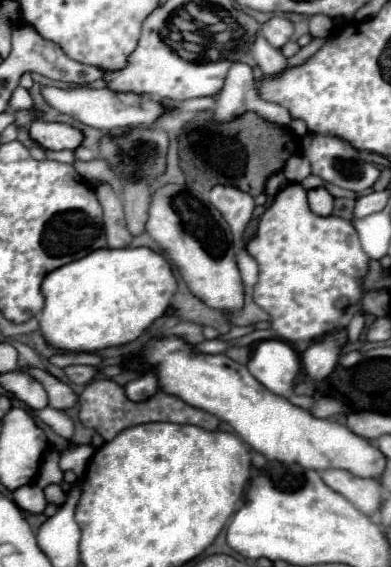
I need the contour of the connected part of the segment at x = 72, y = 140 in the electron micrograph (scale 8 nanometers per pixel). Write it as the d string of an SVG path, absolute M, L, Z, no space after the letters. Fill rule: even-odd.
M34 120L30 124L30 138L38 142L44 150L76 150L82 142L80 130L68 126L68 124L58 124L58 122L44 122L44 120Z

